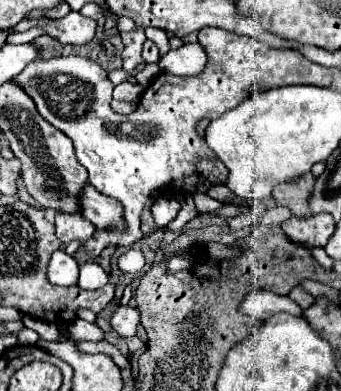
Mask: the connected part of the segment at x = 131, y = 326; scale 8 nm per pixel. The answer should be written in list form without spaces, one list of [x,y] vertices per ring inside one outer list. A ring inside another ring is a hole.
[[[120,307],[114,315],[112,315],[112,329],[116,329],[122,337],[134,337],[136,329],[140,325],[140,311],[136,307]]]

